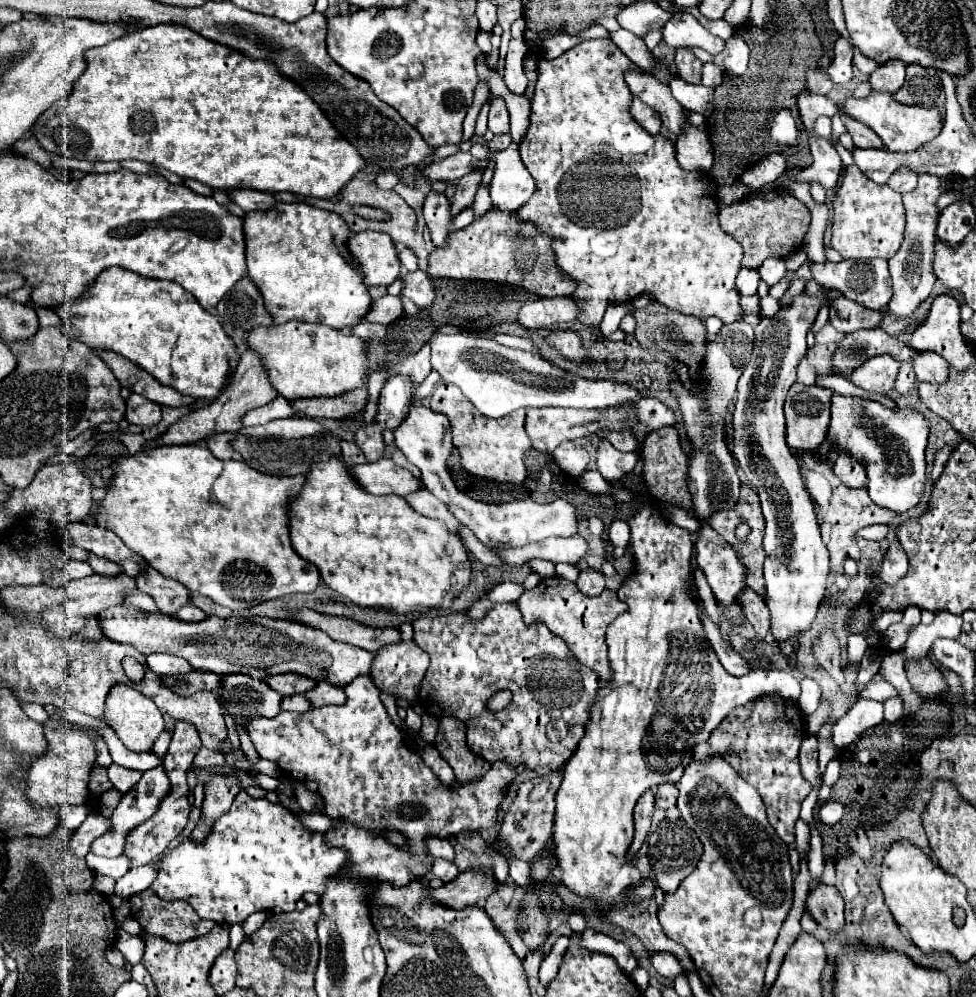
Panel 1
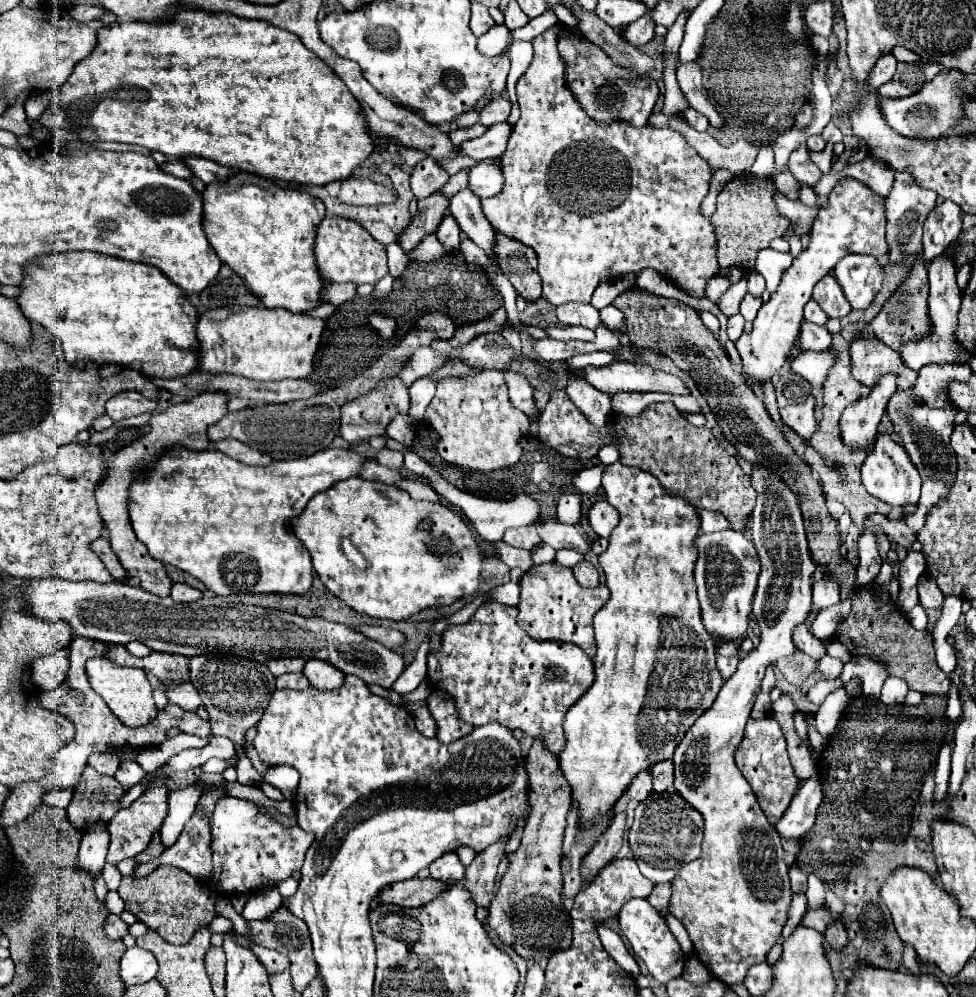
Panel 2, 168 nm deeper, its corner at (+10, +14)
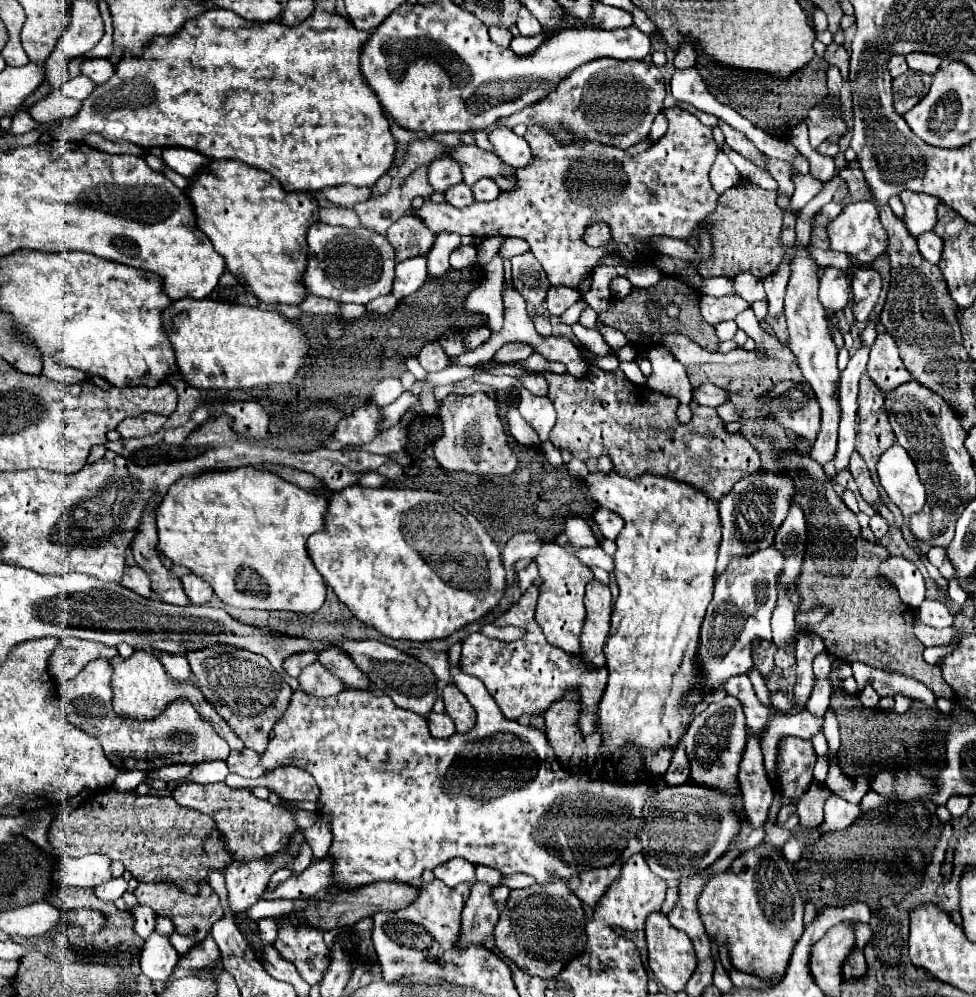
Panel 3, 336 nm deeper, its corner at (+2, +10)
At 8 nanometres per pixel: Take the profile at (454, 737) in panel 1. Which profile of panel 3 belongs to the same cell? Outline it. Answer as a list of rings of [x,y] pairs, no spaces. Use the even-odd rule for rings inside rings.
[[[445,685],[441,697],[445,701],[445,713],[455,723],[455,731],[457,733],[467,733],[469,729],[473,729],[475,713],[473,713],[473,707],[469,705],[467,697],[453,685]]]

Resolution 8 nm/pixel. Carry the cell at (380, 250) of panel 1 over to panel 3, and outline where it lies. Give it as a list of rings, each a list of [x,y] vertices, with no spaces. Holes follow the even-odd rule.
[[[315,223],[307,231],[307,243],[309,243],[309,265],[303,273],[305,287],[311,295],[335,299],[339,303],[369,303],[381,295],[389,295],[393,289],[395,279],[395,251],[385,235],[379,235],[375,231],[369,231],[365,227],[333,227],[325,223]]]

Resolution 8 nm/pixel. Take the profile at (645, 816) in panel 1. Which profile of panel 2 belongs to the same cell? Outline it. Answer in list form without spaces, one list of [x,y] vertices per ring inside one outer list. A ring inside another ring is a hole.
[[[621,811],[613,817],[613,821],[607,827],[601,841],[583,857],[583,863],[581,863],[583,883],[587,883],[587,879],[591,875],[599,873],[613,857],[617,857],[617,853],[621,849],[621,841],[623,841],[623,831],[625,831],[625,811]]]

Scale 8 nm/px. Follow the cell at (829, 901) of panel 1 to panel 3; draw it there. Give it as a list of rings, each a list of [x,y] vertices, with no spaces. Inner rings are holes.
[[[855,947],[855,949],[849,953],[849,957],[845,959],[845,963],[843,963],[843,977],[845,977],[845,979],[861,977],[861,975],[865,975],[865,969],[867,969],[867,965],[865,965],[863,951]]]

